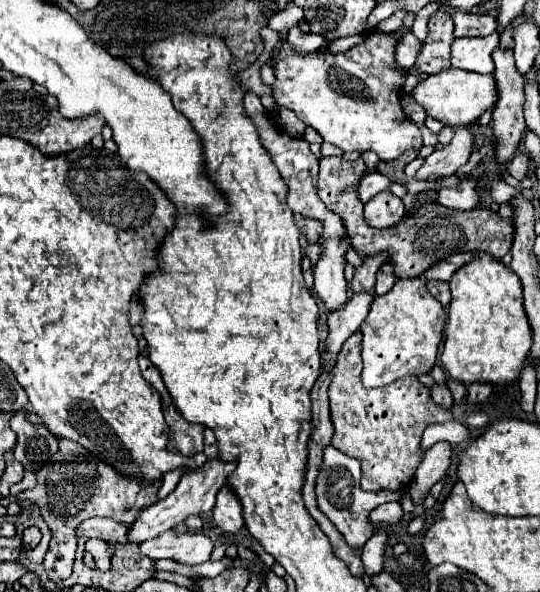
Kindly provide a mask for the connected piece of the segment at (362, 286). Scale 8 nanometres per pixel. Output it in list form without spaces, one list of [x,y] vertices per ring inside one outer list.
[[[376,255],[376,257],[366,257],[362,267],[356,269],[354,273],[354,281],[350,285],[352,293],[370,293],[372,297],[374,293],[374,281],[376,281],[376,271],[380,269],[380,265],[386,261],[384,255]]]

